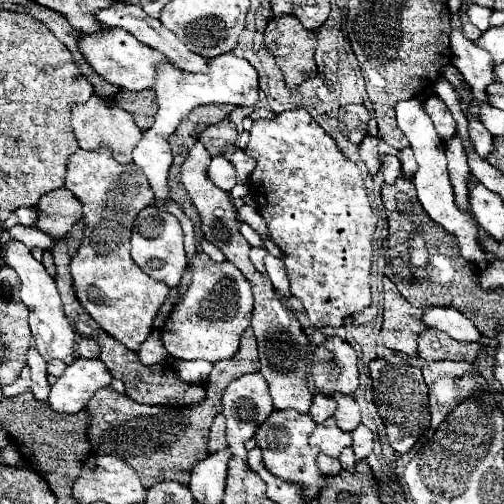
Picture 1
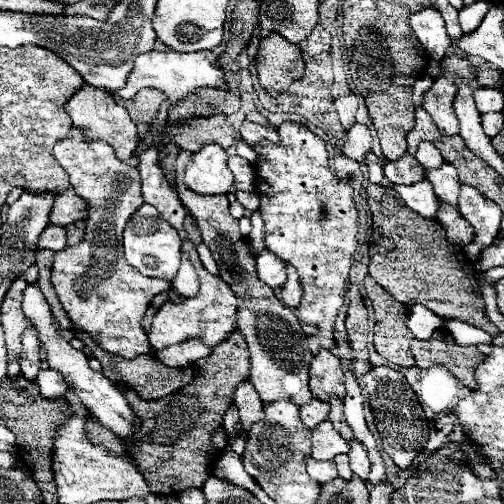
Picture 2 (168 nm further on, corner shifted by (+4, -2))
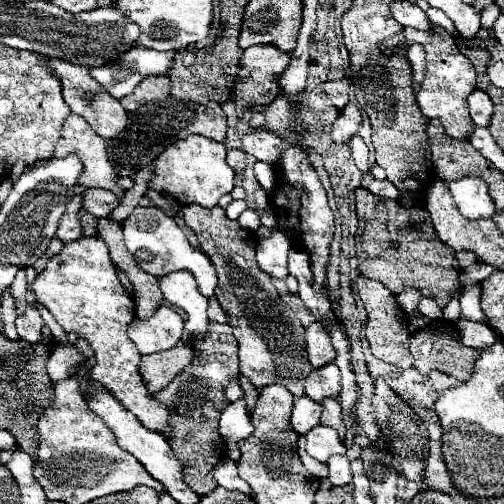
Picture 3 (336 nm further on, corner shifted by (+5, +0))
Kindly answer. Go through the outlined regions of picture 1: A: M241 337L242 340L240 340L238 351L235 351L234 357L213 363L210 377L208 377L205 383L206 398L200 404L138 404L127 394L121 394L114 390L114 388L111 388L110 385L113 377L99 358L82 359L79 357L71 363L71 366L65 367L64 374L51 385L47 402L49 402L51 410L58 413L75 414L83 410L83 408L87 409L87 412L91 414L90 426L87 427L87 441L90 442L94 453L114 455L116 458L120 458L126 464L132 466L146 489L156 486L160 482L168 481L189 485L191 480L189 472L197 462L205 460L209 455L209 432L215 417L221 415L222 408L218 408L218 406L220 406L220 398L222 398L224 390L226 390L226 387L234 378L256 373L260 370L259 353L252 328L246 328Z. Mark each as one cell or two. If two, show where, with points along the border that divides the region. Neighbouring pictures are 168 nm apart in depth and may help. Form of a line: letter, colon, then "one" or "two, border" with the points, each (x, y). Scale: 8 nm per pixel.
A: two, border (109, 386), (101, 387), (88, 400), (85, 407)

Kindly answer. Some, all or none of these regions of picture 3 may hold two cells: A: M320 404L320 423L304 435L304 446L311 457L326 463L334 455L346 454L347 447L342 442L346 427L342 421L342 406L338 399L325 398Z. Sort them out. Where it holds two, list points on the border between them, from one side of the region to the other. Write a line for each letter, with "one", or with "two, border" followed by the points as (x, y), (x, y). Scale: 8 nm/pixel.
A: two, border (319, 423), (332, 427), (341, 439)

